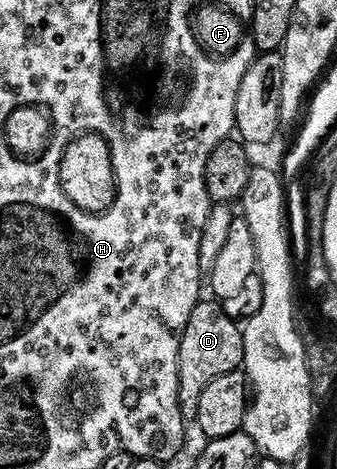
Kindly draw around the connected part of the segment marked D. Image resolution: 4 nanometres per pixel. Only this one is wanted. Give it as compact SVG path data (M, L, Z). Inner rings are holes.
M199 299L188 315L188 323L180 335L178 352L178 402L183 418L193 419L196 407L200 404L200 395L212 379L228 375L228 371L242 369L244 359L244 339L242 325L234 322L222 310L223 302L218 299Z

